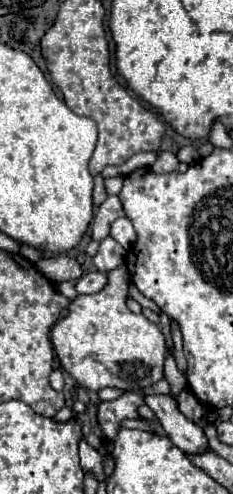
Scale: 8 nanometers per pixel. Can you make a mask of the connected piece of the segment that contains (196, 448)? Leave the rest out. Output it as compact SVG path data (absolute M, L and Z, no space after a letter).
M175 394L145 396L145 404L157 414L157 420L179 450L185 454L203 454L209 450L207 436L203 440L203 428L179 412Z

